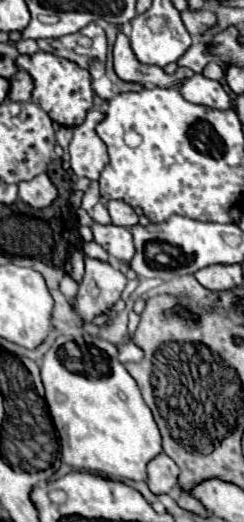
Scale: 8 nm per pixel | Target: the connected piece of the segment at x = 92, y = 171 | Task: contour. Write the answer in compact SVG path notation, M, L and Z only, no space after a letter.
M88 109L84 123L74 127L74 135L68 147L72 171L78 177L88 177L90 181L98 181L102 169L108 163L108 149L94 129L98 121L102 121L102 111Z

